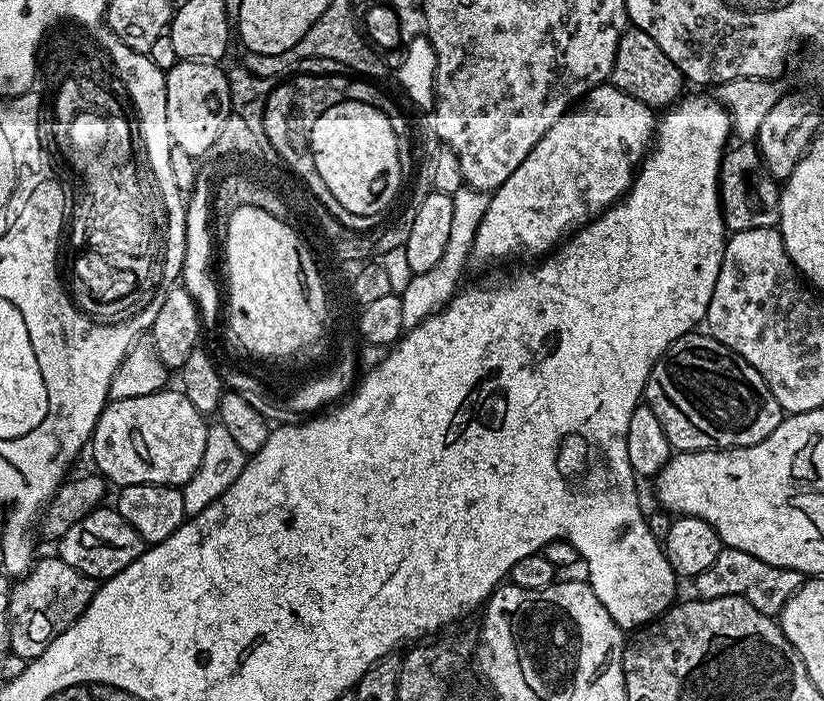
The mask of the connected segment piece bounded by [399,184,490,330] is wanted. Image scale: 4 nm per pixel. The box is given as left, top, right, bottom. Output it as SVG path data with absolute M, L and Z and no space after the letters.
M465 184L456 190L451 198L454 202L453 222L450 225L449 241L446 242L444 253L437 265L432 266L430 270L415 273L409 285L399 293L402 302L402 324L406 330L420 325L433 313L440 311L456 294L460 286L458 282L472 256L474 234L477 233L478 225L482 222L483 215L486 214L490 200L489 193L469 188Z

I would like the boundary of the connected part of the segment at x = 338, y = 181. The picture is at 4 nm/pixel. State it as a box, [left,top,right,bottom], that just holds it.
[312,98,402,217]

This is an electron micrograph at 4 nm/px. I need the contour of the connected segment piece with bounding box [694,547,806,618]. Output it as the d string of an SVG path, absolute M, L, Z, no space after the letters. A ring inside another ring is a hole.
M721 547L718 558L702 570L694 578L695 595L702 600L722 598L723 596L741 596L754 610L776 618L781 610L790 602L797 590L804 585L805 575L798 570L786 570L782 566L770 566L770 562L762 562L762 558L754 558L754 554L746 554L746 550L734 550Z

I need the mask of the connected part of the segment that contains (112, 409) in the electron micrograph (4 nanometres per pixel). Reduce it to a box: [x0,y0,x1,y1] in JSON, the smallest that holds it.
[90,390,209,486]

